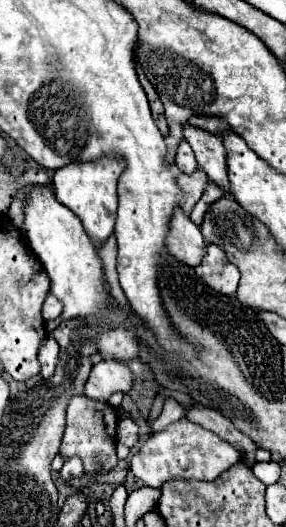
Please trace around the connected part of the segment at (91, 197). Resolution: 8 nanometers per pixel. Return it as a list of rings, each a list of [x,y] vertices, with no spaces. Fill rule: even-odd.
[[[102,156],[102,160],[66,164],[66,168],[58,168],[52,176],[56,198],[80,218],[84,230],[96,244],[106,242],[106,238],[114,230],[116,204],[118,204],[116,186],[118,186],[118,176],[122,174],[122,168],[126,168],[122,160],[114,160],[114,156]]]

